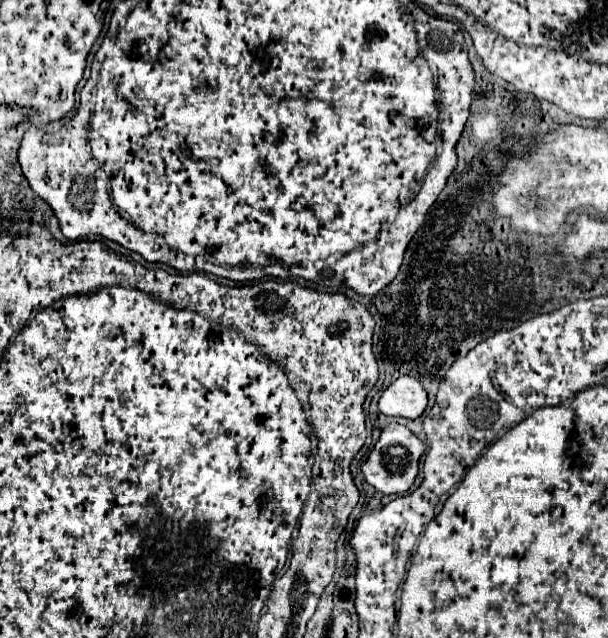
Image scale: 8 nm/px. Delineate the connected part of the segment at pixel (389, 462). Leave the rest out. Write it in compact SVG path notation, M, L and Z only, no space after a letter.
M389 424L383 432L373 450L369 452L367 460L361 466L361 472L365 480L379 490L381 494L405 494L417 476L417 464L421 454L425 452L425 444L405 426L401 424Z

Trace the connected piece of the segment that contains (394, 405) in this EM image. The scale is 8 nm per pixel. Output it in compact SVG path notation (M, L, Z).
M401 376L379 398L379 410L387 416L417 418L427 408L427 392L413 376Z

